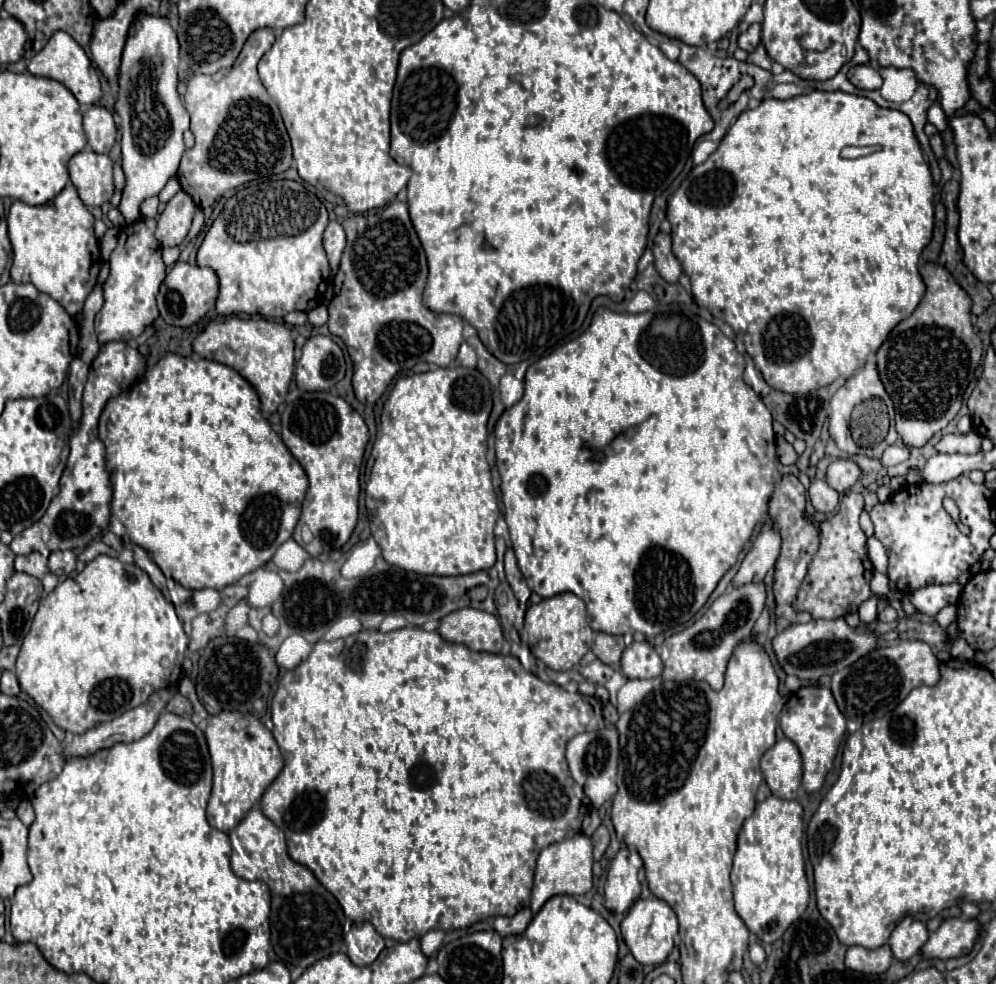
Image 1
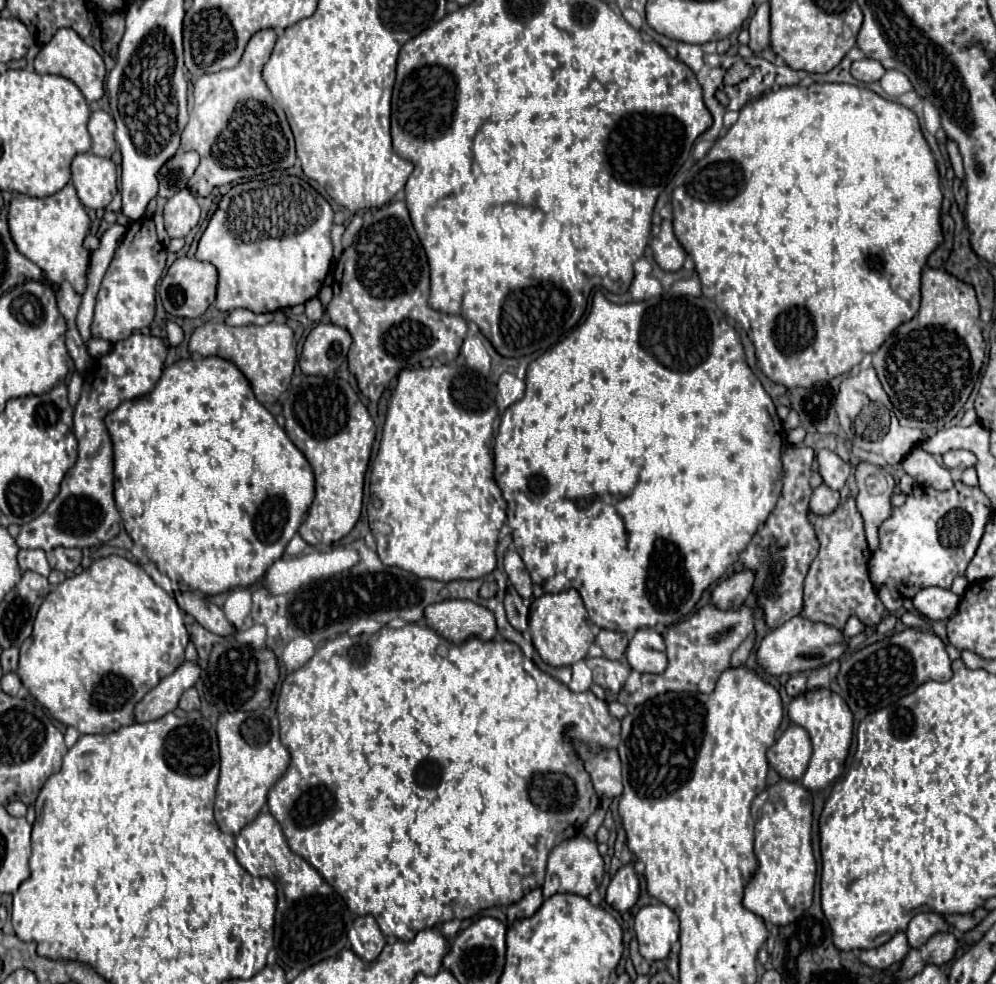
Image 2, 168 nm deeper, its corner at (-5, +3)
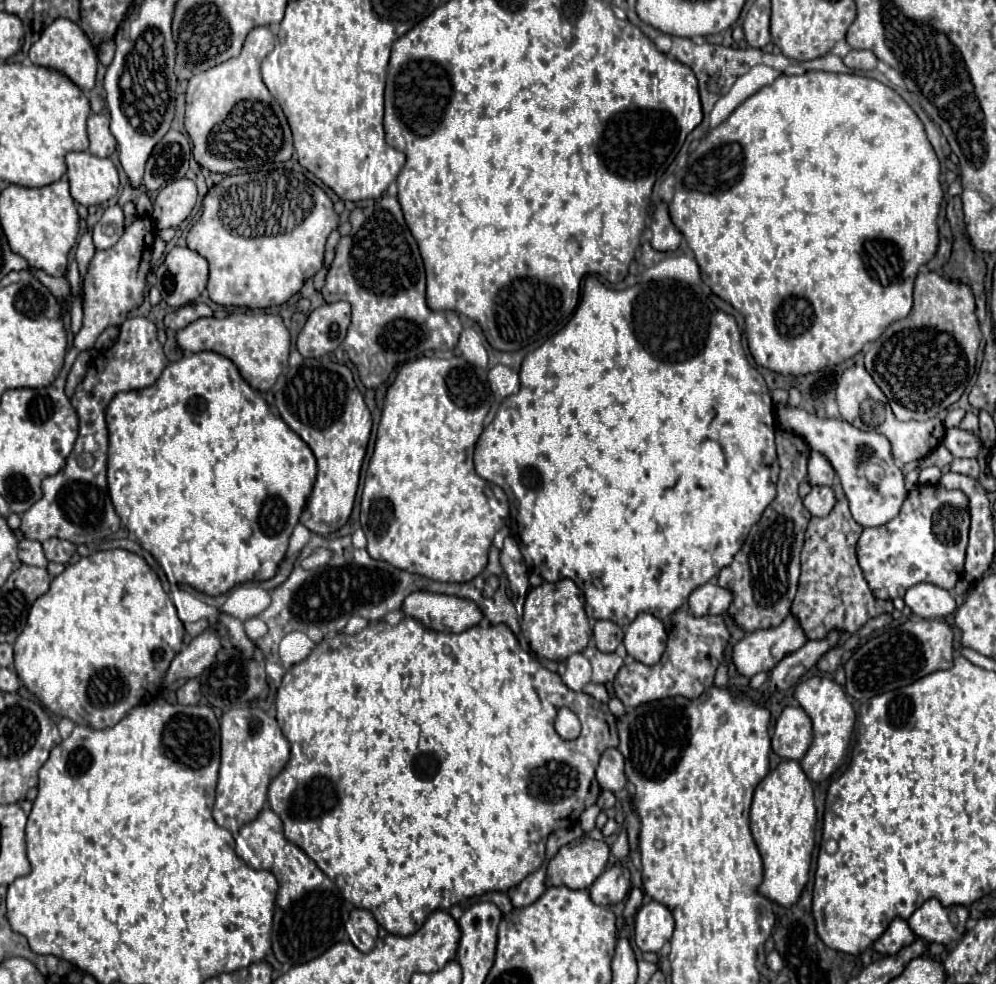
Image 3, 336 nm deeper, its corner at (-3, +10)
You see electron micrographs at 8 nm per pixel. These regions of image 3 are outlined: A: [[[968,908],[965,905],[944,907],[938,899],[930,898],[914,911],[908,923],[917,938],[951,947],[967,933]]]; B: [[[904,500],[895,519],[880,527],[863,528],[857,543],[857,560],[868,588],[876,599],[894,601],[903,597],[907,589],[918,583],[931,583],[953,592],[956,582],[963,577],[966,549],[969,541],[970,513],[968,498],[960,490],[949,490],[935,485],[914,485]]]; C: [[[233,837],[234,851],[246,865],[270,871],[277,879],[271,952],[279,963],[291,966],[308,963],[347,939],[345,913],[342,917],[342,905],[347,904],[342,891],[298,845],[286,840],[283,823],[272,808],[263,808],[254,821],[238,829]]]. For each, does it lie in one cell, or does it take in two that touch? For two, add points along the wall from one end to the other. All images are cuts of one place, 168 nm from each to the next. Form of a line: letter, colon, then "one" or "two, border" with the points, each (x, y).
A: one
B: one
C: one

